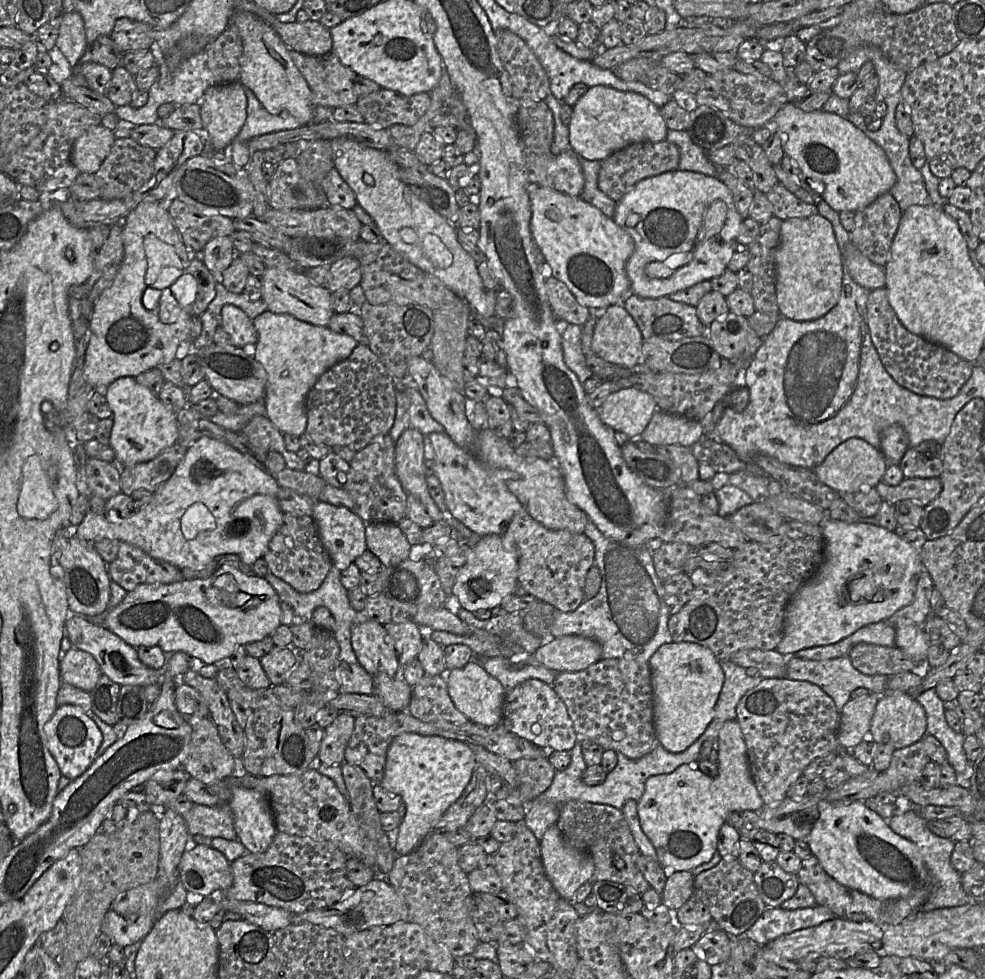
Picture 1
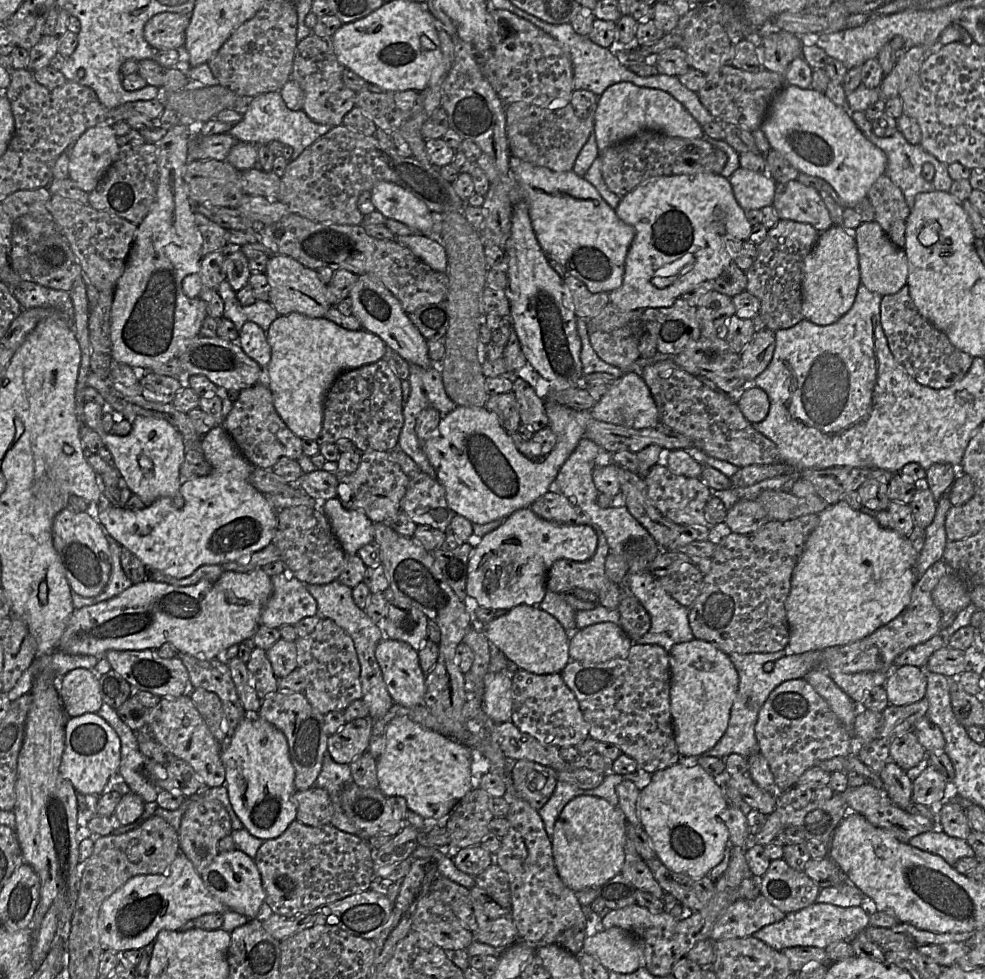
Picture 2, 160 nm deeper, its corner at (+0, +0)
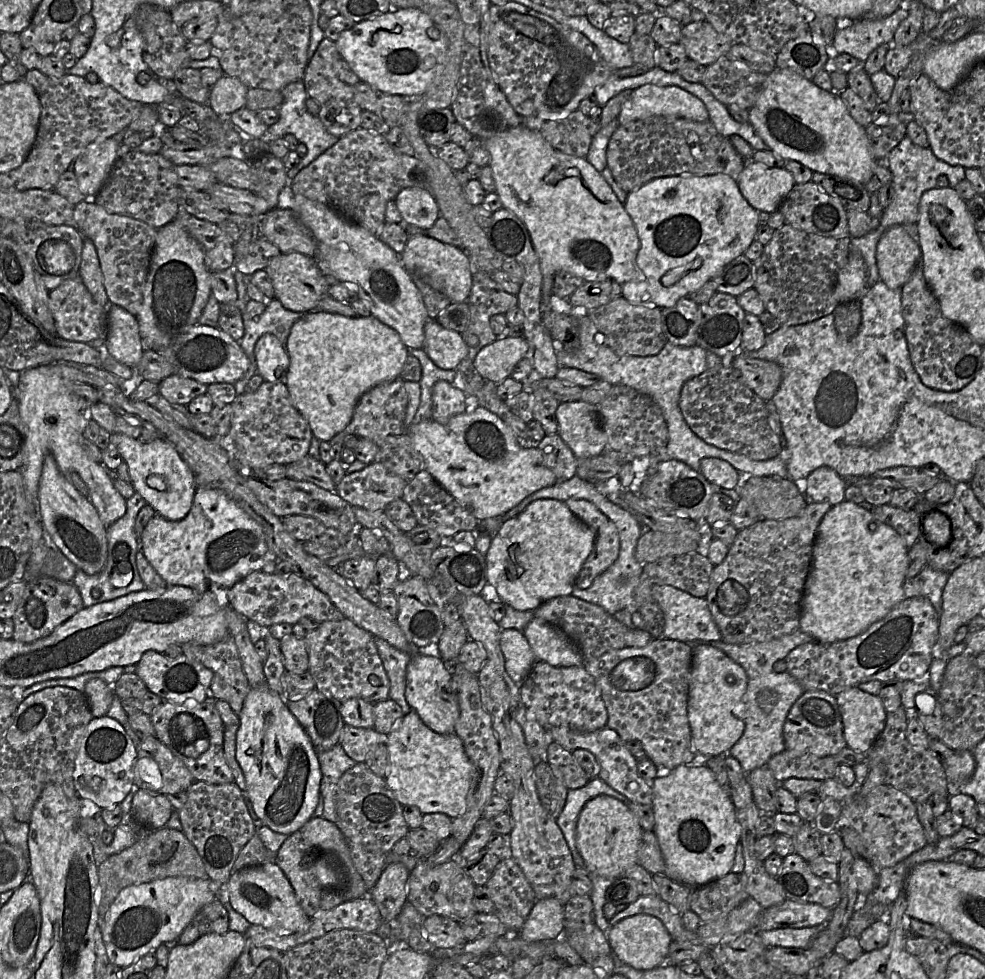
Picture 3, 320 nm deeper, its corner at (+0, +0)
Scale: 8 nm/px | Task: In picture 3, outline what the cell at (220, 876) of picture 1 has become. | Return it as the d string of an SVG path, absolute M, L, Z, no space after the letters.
M274 862L234 870L220 886L217 899L228 903L252 925L274 929L278 933L303 933L311 925L311 918L301 907L289 880Z

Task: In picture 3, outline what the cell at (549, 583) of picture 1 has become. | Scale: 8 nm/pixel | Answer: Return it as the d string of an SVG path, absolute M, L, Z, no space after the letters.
M569 498L565 503L595 534L594 547L574 582L575 588L584 589L617 559L620 547L619 535L614 523L593 503L579 498Z

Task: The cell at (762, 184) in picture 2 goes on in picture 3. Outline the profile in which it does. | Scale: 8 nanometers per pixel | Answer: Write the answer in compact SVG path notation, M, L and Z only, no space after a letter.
M746 161L736 179L742 196L756 211L777 211L796 184L793 176L783 167L768 167L763 163Z

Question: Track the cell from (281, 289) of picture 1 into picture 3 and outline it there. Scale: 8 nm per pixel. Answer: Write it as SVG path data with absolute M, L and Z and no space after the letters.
M298 252L280 253L270 260L265 270L274 288L274 298L279 300L285 309L308 313L314 311L319 302L328 295L329 285L318 268L314 257Z

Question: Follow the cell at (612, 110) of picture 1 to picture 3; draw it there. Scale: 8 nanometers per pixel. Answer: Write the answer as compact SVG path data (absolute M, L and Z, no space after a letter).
M643 85L634 89L617 116L619 125L652 116L671 116L695 122L709 120L704 103L677 86Z

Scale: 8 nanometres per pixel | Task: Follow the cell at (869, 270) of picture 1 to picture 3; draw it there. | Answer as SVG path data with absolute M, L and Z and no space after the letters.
M890 227L877 244L879 281L889 289L901 289L910 279L920 258L921 249L918 242L908 235L904 227Z

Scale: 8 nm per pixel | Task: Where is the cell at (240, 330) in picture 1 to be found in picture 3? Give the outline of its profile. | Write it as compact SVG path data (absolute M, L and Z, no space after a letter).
M272 334L262 335L256 342L257 373L267 382L284 383L290 360L285 346Z

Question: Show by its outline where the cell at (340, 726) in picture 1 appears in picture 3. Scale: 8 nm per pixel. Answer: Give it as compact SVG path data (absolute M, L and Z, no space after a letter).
M344 724L338 743L346 754L357 763L363 762L368 752L376 745L386 742L387 735L373 728L354 727Z

